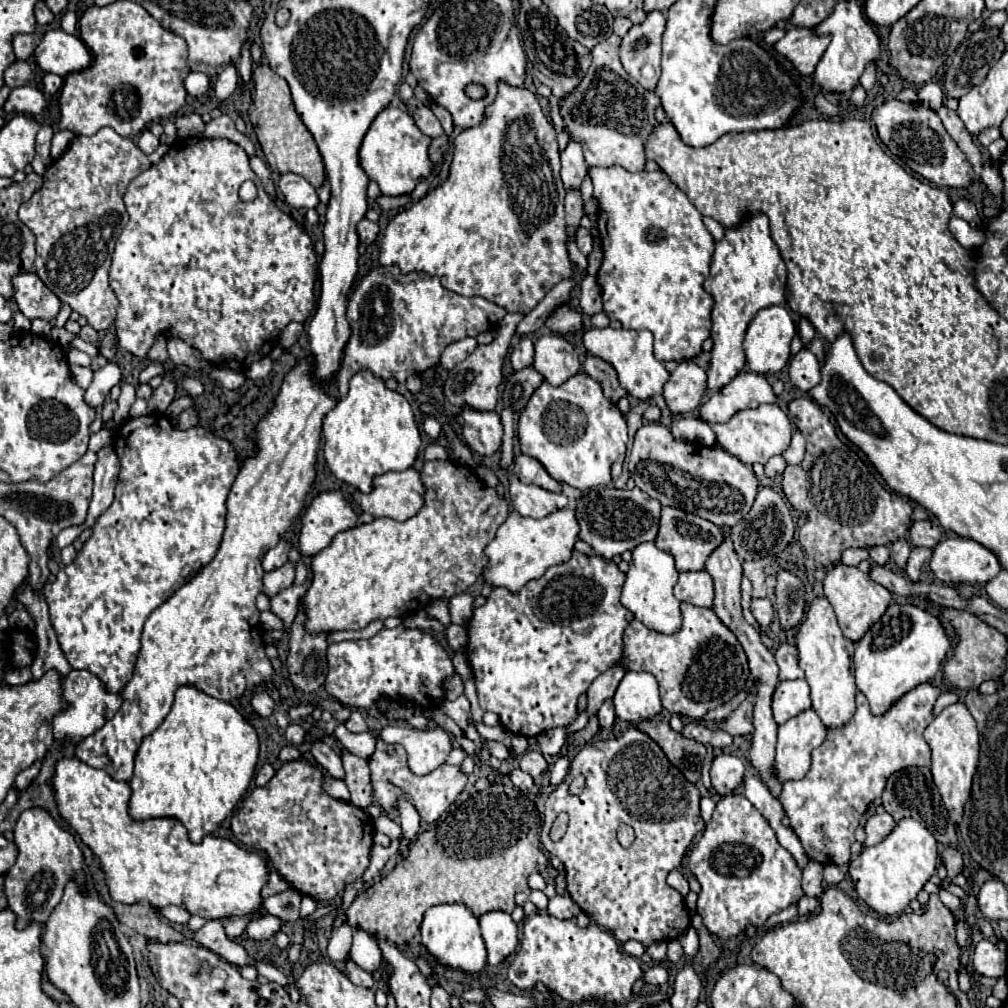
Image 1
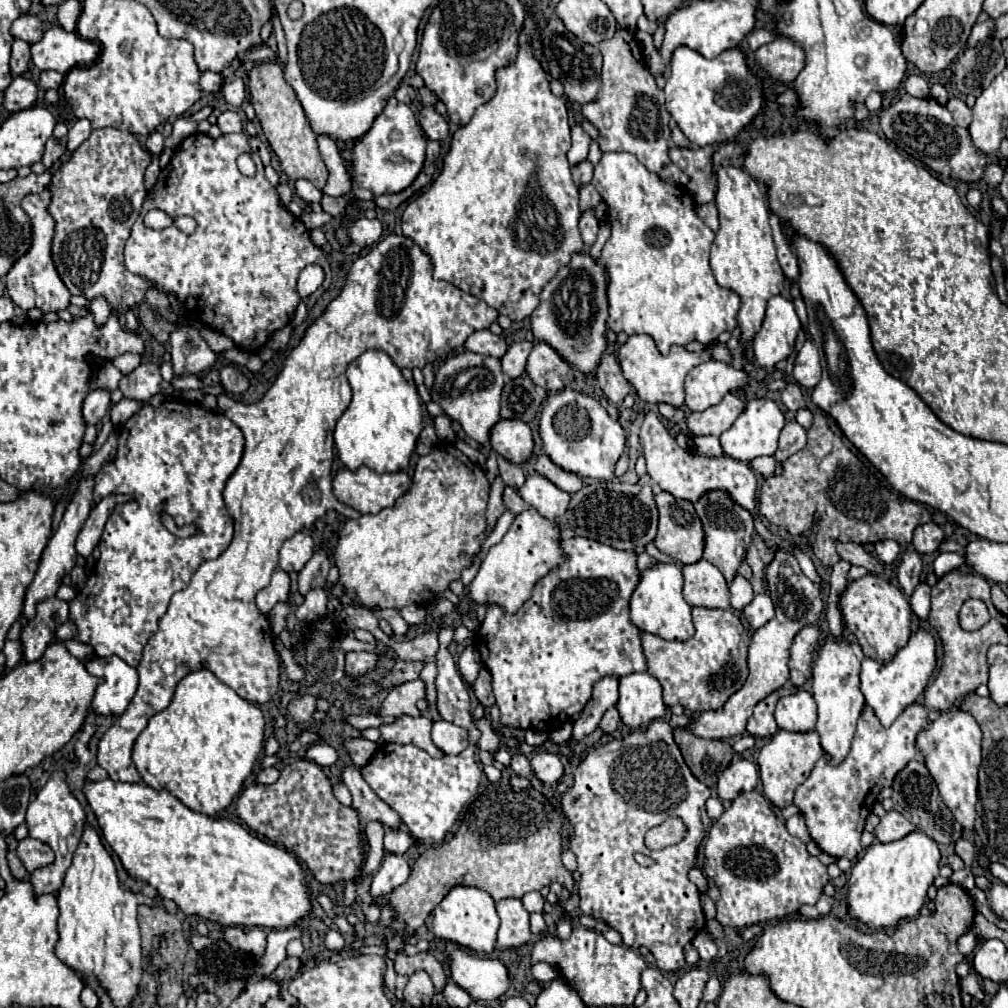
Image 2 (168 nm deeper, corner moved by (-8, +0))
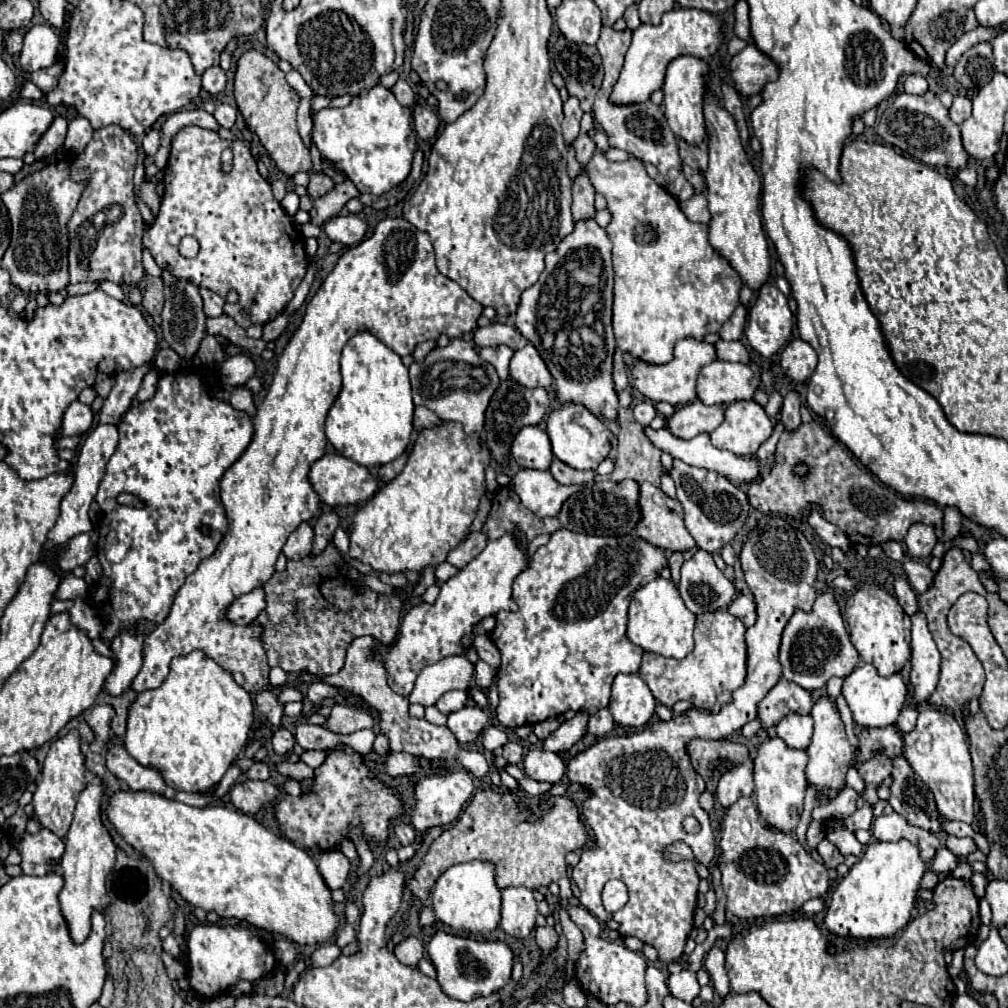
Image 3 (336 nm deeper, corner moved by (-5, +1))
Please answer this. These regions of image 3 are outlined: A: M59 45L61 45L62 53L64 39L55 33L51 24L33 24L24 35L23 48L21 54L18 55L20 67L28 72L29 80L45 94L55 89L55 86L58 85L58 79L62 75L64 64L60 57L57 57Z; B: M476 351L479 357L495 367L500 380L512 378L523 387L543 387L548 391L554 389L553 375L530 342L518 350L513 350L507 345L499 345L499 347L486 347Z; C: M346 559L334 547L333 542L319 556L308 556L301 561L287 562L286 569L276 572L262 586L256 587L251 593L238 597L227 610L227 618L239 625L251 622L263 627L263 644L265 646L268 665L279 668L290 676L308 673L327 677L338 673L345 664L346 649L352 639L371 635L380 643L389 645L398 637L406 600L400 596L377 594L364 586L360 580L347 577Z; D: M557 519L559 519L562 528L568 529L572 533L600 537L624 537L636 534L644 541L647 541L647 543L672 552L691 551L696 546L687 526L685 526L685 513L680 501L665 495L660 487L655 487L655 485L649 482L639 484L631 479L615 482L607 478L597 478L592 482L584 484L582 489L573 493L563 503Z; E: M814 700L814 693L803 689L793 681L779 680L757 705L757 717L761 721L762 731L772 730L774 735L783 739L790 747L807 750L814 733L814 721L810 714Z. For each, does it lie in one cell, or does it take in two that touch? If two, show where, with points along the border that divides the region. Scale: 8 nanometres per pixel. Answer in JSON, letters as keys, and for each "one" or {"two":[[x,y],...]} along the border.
{"A":{"two":[[60,60],[45,68],[34,70],[29,74]]},"B":{"two":[[516,350],[509,361],[510,377]]},"C":{"two":[[261,586],[265,590],[266,607],[254,619],[254,622]]},"D":{"two":[[640,484],[638,504],[641,515],[637,526],[633,530],[634,533]]},"E":{"two":[[809,714],[789,712],[772,730]]}}

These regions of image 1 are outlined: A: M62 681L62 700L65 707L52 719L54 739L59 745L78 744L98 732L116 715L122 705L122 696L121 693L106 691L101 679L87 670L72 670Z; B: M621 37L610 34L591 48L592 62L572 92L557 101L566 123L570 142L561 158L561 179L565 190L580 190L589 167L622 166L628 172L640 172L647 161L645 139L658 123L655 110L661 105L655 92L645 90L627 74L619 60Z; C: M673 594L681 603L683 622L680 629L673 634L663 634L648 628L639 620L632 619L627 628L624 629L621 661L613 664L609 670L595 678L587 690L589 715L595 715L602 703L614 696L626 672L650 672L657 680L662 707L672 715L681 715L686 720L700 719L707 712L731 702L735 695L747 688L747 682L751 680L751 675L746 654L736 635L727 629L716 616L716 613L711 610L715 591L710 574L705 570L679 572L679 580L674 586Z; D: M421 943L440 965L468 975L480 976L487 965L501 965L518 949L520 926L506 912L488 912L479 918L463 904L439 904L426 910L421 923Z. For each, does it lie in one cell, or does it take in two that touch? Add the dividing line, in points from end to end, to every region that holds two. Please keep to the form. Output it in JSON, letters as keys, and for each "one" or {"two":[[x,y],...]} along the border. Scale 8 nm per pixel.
{"A":"one","B":{"two":[[570,141],[575,141],[581,147],[584,161],[589,166]]},"C":{"two":[[681,603],[685,601],[694,605],[710,607]]},"D":{"two":[[479,919],[478,926],[486,948],[487,964]]}}

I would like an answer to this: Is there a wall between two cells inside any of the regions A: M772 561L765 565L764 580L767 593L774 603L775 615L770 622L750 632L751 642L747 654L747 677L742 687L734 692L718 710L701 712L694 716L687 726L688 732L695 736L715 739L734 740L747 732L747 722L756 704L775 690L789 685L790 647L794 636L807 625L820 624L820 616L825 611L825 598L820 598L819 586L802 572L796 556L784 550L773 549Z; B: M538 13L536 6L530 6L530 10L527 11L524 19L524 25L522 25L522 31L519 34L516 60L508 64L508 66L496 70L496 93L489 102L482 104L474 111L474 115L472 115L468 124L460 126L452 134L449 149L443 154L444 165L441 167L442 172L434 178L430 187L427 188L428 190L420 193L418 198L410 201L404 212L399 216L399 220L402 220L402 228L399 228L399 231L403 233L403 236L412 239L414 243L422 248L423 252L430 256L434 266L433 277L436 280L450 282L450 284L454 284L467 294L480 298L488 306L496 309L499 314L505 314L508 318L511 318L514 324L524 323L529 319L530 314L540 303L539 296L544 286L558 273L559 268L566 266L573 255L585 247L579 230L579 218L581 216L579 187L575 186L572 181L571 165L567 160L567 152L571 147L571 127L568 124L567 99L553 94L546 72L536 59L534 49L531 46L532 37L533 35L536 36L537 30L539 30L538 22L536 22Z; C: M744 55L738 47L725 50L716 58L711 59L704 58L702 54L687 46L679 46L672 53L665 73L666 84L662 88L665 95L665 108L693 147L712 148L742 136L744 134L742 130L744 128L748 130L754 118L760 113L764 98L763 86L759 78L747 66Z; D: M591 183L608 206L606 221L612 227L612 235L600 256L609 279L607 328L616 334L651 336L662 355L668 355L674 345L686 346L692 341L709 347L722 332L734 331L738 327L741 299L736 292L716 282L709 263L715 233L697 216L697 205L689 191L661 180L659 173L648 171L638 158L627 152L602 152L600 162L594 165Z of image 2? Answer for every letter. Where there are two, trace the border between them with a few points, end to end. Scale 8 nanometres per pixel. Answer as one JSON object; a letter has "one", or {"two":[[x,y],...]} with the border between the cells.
{"A":"one","B":"one","C":"one","D":"one"}

